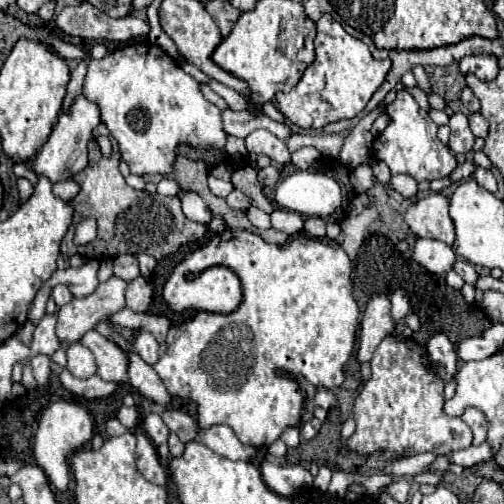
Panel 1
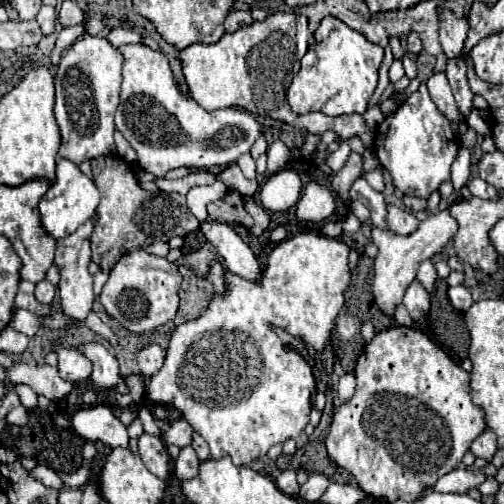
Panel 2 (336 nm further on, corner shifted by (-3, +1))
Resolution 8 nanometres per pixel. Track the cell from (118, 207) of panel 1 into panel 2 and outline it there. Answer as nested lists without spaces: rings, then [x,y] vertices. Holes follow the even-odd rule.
[[[100,156],[94,158],[90,164],[96,188],[102,194],[102,200],[96,210],[90,244],[92,244],[92,260],[102,270],[110,270],[124,254],[150,246],[154,240],[168,242],[174,236],[186,236],[198,230],[198,220],[190,214],[186,198],[182,194],[172,194],[172,206],[170,206],[170,194],[142,190],[130,164],[126,164],[118,156]]]

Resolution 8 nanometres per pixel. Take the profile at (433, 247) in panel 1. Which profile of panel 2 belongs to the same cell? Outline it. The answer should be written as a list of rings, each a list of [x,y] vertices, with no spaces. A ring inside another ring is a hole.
[[[388,204],[388,224],[390,224],[390,230],[394,230],[396,234],[408,236],[408,234],[416,232],[416,226],[420,224],[420,220],[414,214],[410,214],[408,210]]]

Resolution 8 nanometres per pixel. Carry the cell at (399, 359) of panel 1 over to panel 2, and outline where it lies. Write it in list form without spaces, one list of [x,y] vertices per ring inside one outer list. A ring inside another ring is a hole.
[[[394,326],[394,328],[388,328],[388,330],[382,330],[378,332],[372,342],[364,348],[364,352],[360,354],[358,362],[356,362],[356,392],[354,396],[350,398],[350,402],[342,404],[334,418],[332,418],[332,424],[330,424],[330,432],[326,436],[326,450],[328,450],[328,456],[338,464],[342,466],[344,470],[348,470],[356,482],[362,486],[362,490],[366,490],[368,494],[372,494],[374,498],[384,498],[388,502],[394,502],[398,498],[406,500],[406,502],[414,502],[426,488],[430,488],[432,484],[436,484],[436,480],[444,474],[448,474],[450,470],[454,470],[462,456],[470,450],[470,444],[486,430],[486,422],[484,422],[484,412],[472,402],[470,394],[468,394],[468,372],[462,370],[442,348],[438,348],[424,332],[416,330],[416,328],[406,328],[406,326]]]

